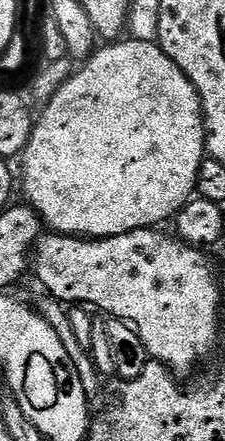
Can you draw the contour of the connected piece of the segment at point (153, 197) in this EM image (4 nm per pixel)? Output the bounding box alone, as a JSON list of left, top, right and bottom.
[21,38,207,240]

